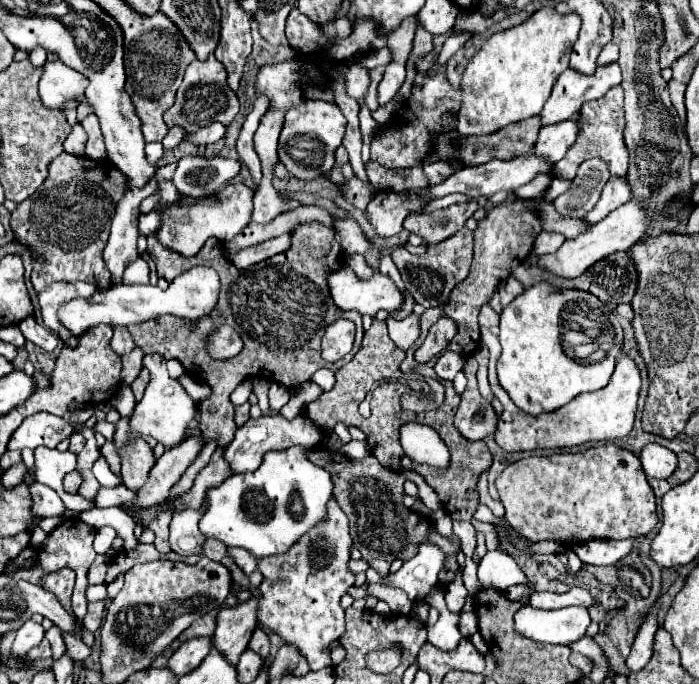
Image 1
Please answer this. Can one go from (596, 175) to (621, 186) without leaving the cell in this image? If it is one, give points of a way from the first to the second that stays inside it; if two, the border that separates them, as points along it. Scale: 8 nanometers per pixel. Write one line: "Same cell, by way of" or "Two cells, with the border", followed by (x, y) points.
Two cells, with the border (582, 219), (594, 208), (596, 202), (600, 199), (604, 186), (611, 177)

